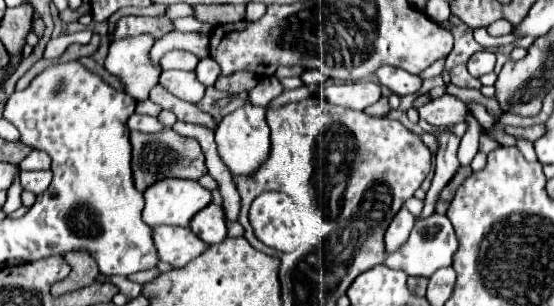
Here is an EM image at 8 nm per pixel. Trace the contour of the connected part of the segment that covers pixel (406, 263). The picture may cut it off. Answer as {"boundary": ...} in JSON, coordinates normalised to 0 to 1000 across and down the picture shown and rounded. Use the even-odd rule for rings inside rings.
{"boundary":[[[783,696],[780,709],[769,716],[755,716],[736,788],[715,820],[704,827],[693,853],[693,866],[700,866],[704,879],[722,879],[733,899],[747,899],[747,905],[780,905],[780,892],[787,892],[798,873],[812,873],[816,866],[816,840],[827,814],[827,788],[816,748],[816,729],[809,722],[805,703],[791,703]]]}

